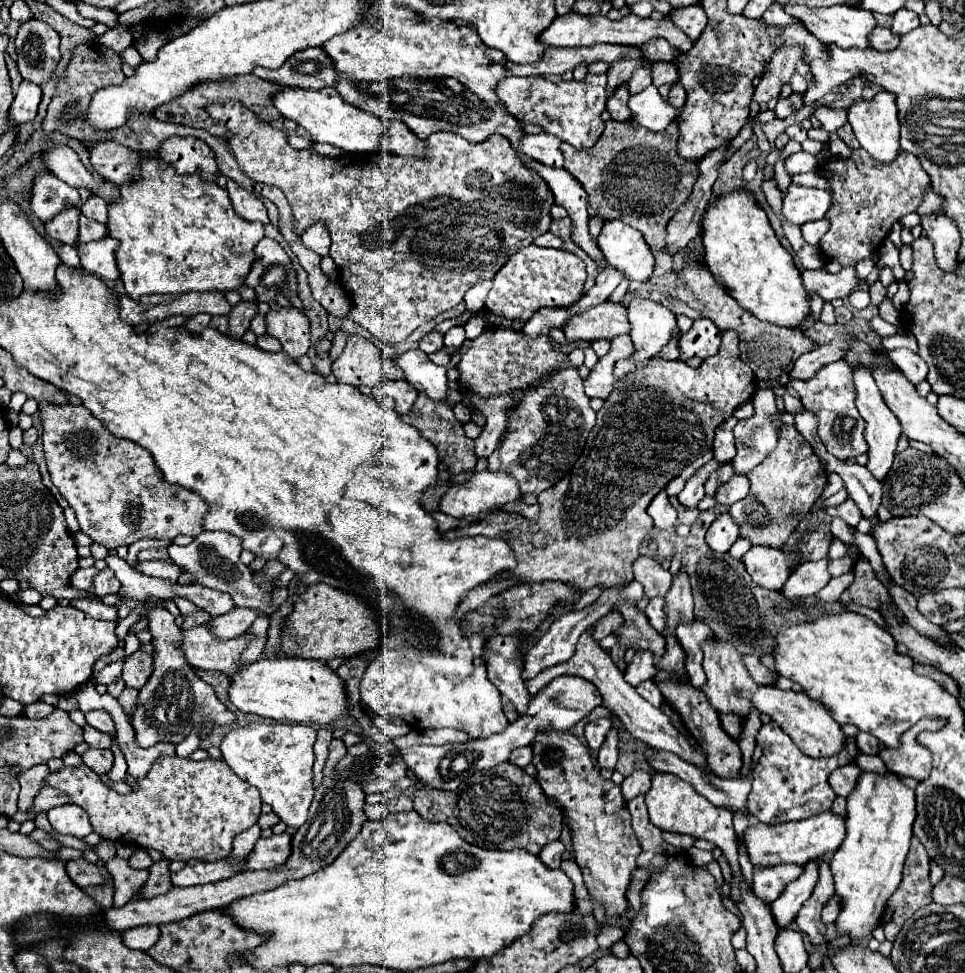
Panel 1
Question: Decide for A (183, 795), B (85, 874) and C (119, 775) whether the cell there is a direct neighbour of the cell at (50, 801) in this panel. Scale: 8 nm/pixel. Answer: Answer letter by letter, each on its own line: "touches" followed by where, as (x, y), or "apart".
A: touches (60, 791)
B: apart
C: apart

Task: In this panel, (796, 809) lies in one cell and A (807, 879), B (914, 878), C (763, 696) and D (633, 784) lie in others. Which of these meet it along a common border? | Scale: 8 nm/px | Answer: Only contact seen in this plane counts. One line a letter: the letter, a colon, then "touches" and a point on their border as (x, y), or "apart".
A: apart
B: apart
C: touches (800, 748)
D: apart

